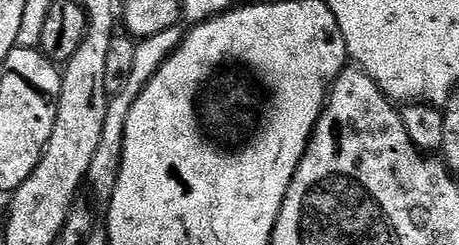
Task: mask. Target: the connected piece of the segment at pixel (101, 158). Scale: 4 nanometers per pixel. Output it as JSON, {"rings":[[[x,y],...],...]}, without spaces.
{"rings":[[[178,27],[159,32],[155,36],[140,39],[135,46],[135,57],[133,58],[133,70],[123,87],[108,99],[107,113],[105,114],[105,128],[101,130],[101,142],[97,142],[97,154],[93,154],[93,162],[87,171],[86,183],[102,198],[110,197],[111,189],[114,188],[119,177],[119,167],[123,157],[123,138],[125,136],[125,122],[133,102],[141,94],[141,90],[151,81],[156,70],[163,64],[164,60],[179,47],[181,32]]]}

